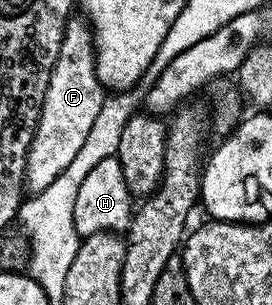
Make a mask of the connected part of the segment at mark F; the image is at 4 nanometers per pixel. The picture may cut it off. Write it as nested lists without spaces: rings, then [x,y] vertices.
[[[74,19],[66,21],[60,54],[56,58],[56,66],[52,66],[52,78],[48,82],[38,125],[26,155],[25,187],[31,193],[44,190],[55,178],[60,178],[64,170],[68,170],[68,165],[72,163],[72,158],[76,158],[80,146],[84,146],[88,130],[92,130],[92,122],[96,122],[96,114],[100,114],[104,99],[104,89],[98,81],[94,61],[94,33],[85,19]]]

